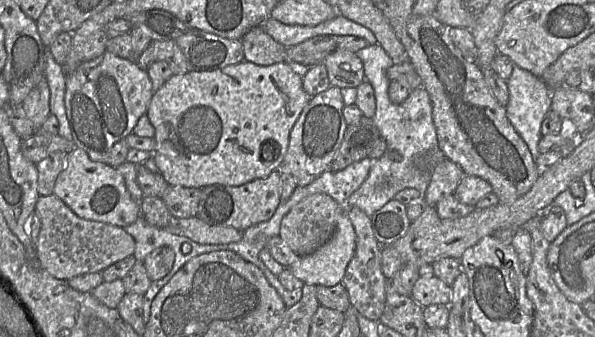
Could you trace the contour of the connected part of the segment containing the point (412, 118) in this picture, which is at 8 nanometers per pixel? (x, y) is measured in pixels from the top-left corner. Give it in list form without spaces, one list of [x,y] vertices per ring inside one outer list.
[[[378,43],[358,50],[356,55],[363,63],[365,80],[374,89],[376,110],[372,119],[387,145],[385,154],[372,164],[365,181],[347,201],[347,206],[357,207],[370,217],[402,189],[415,188],[425,194],[431,176],[415,165],[415,158],[438,148],[438,142],[428,92],[423,87],[414,89],[403,103],[393,103],[389,97],[390,79],[387,77],[387,70],[394,64],[391,57]]]

